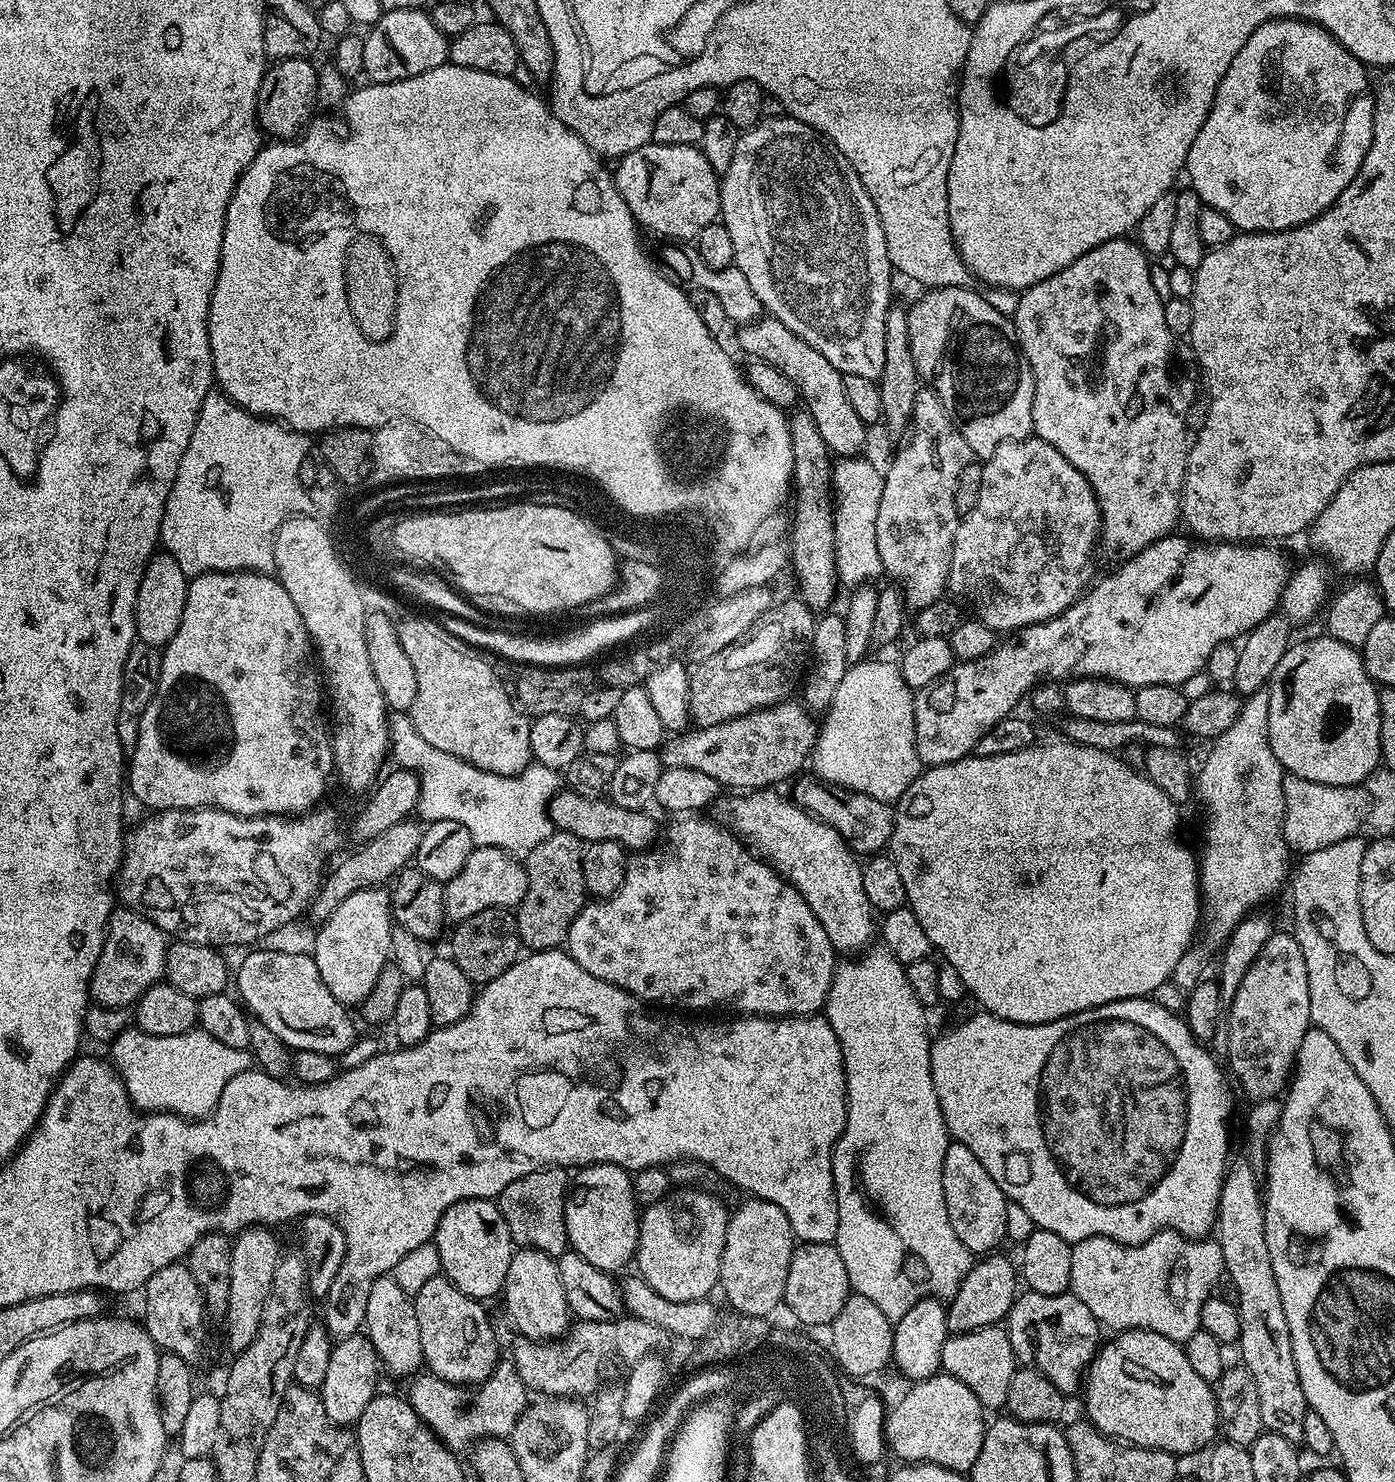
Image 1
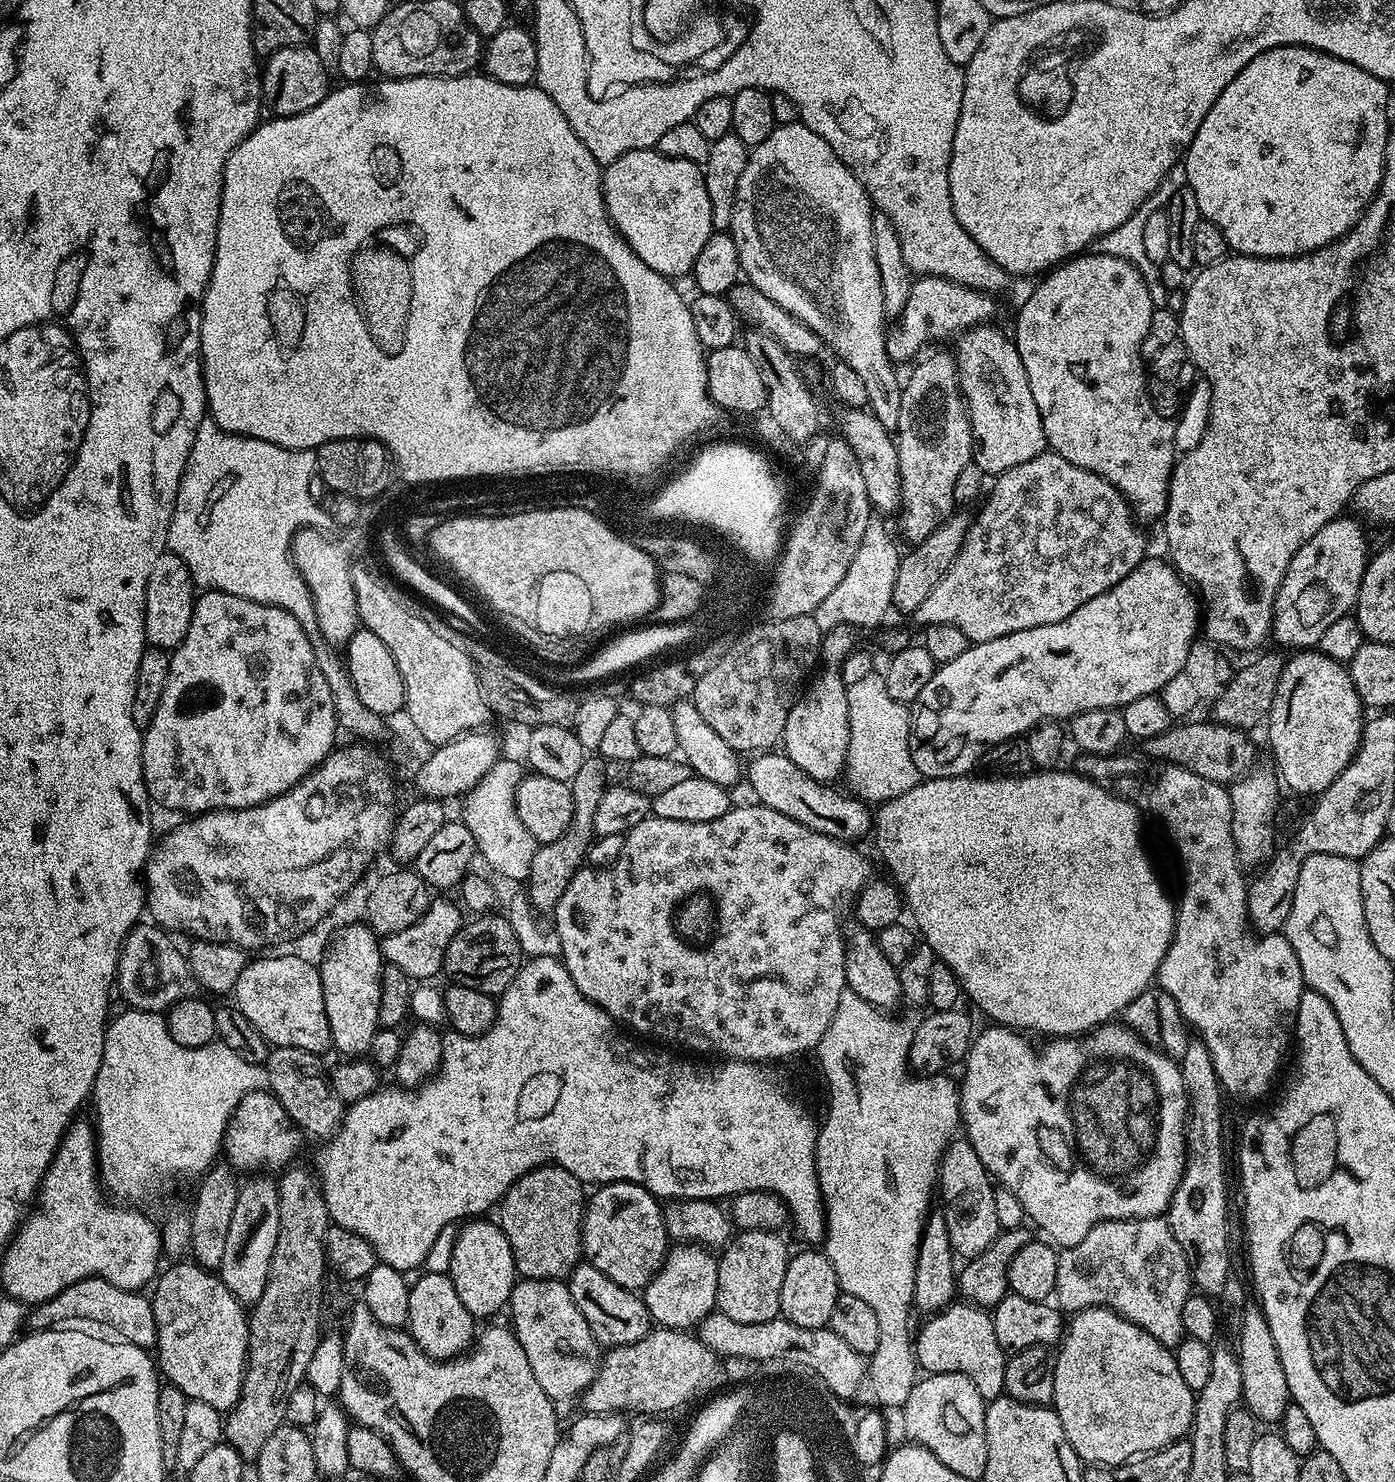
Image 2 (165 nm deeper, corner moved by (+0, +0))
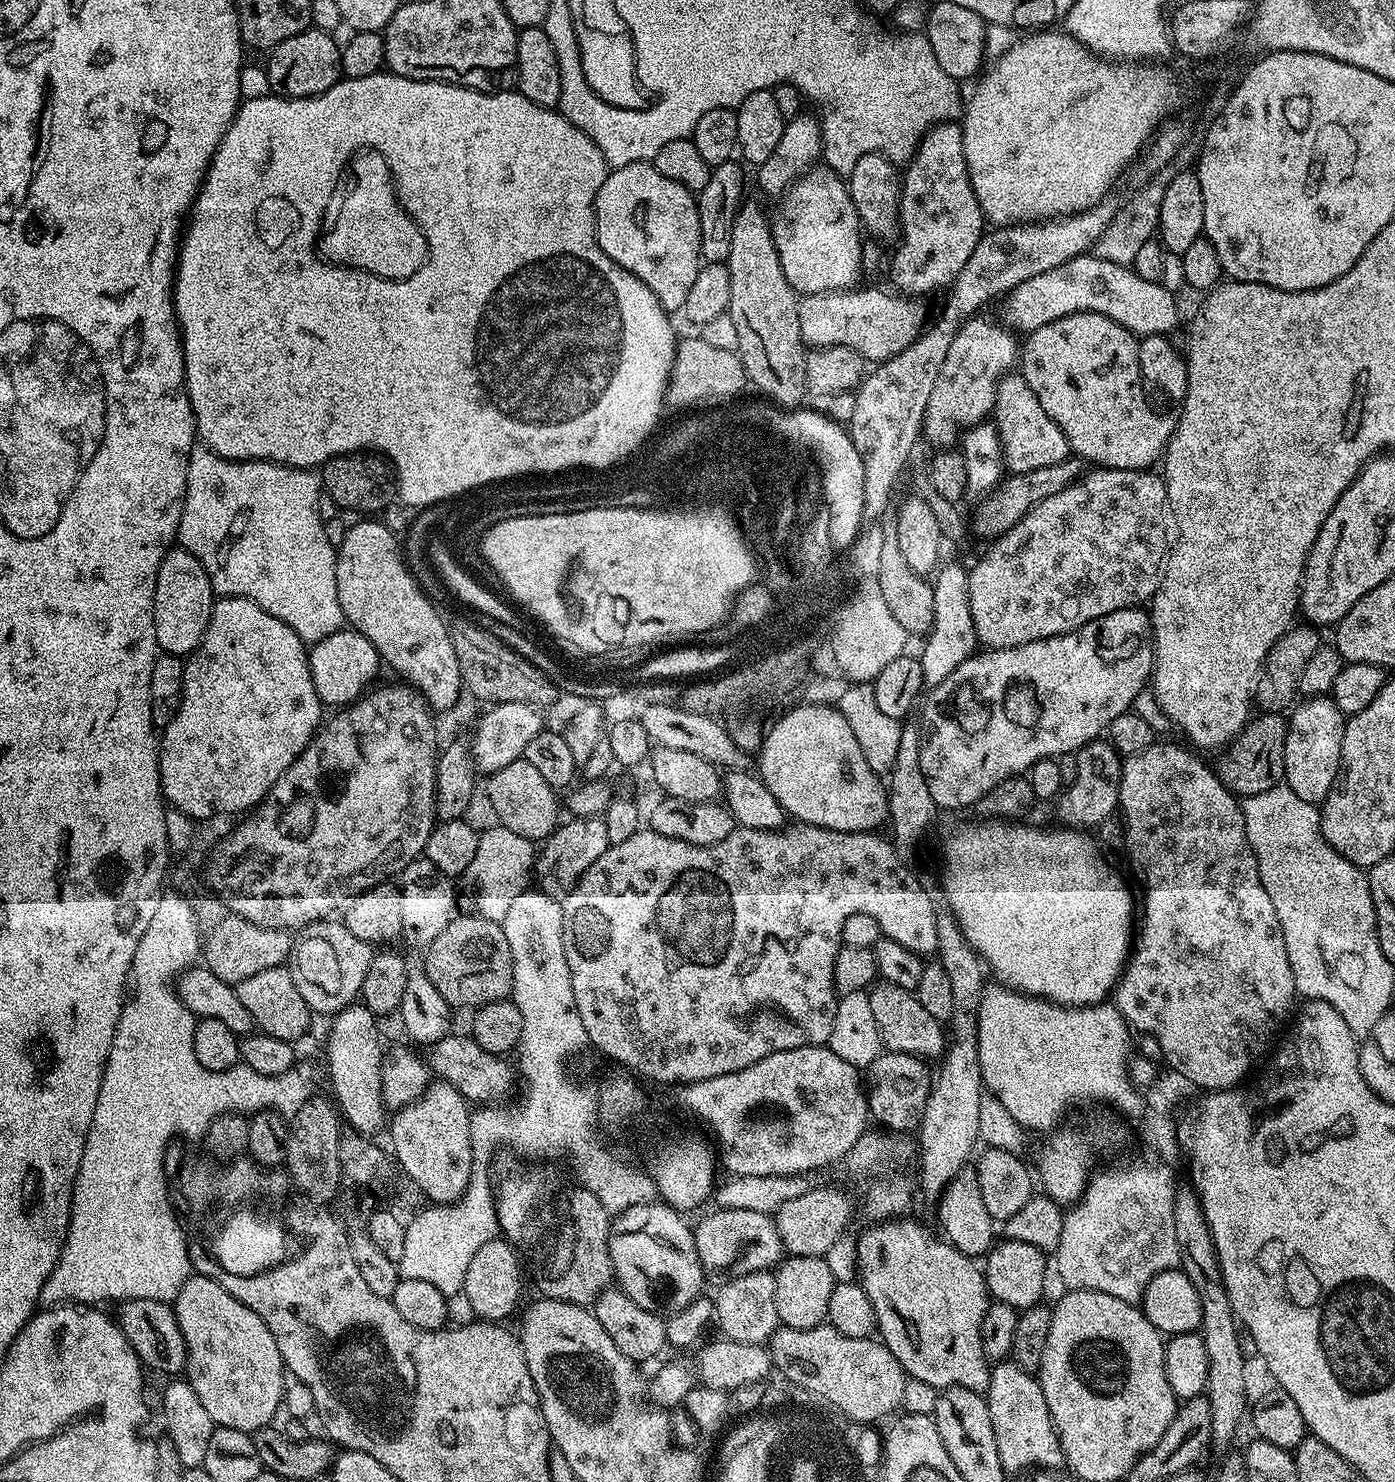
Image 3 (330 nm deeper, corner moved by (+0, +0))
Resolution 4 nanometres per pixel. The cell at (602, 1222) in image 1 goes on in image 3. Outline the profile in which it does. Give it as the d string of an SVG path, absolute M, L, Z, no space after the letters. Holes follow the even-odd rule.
M635 1204L613 1219L608 1239L612 1274L620 1291L657 1314L675 1314L701 1299L706 1281L702 1262L698 1262L698 1246L694 1246L693 1225L680 1216L671 1204Z

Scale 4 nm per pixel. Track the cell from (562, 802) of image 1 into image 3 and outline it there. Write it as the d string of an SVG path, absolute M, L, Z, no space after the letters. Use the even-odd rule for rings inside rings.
M523 758L510 762L510 766L502 766L502 770L491 773L487 780L488 804L492 807L493 814L500 819L497 820L499 827L514 830L514 834L522 834L522 838L533 842L543 842L556 831L558 821L561 819L560 808L562 812L561 801L560 804L556 801L557 789L552 788L550 782L546 782L546 778L542 778L542 774L538 774L538 770L530 766L530 762L526 762Z

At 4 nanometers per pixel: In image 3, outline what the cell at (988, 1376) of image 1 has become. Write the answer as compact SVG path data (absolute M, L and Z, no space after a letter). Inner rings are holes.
M898 1218L891 1221L873 1223L871 1226L868 1226L872 1228L866 1229L860 1238L856 1240L858 1282L866 1290L866 1298L870 1298L870 1306L874 1306L876 1332L879 1339L890 1350L890 1354L894 1354L894 1358L898 1358L898 1362L904 1367L905 1373L911 1379L926 1382L931 1388L937 1390L965 1388L971 1392L987 1393L992 1373L990 1371L990 1362L982 1350L982 1318L986 1318L990 1297L988 1295L988 1283L984 1281L981 1265L973 1257L962 1254L953 1244L949 1244L947 1240L939 1235L936 1235L937 1237L930 1236L918 1221L908 1219Z

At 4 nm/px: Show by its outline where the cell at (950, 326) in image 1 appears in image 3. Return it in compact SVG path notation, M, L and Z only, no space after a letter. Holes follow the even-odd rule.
M1005 374L997 384L994 423L1000 435L1004 466L1009 473L1042 470L1042 466L1054 466L1069 459L1066 434L1062 434L1062 430L1058 430L1058 422L1054 422L1054 418L1042 410L1042 402L1038 402L1023 375Z

